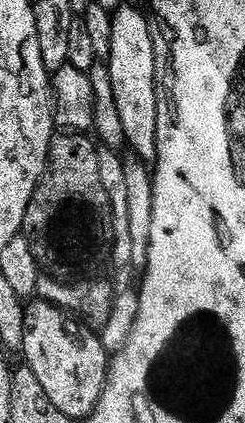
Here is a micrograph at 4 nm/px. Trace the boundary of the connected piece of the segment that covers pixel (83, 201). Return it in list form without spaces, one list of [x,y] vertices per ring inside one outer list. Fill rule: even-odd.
[[[73,131],[53,135],[48,166],[26,210],[22,235],[30,242],[41,269],[52,278],[84,276],[112,260],[114,214],[102,186],[100,152],[88,138]]]

